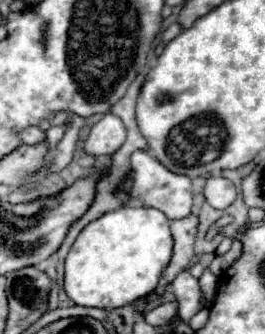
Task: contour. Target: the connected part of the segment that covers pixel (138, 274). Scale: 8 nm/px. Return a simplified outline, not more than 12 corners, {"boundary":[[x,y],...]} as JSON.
{"boundary":[[121,206],[65,258],[79,306],[145,298],[173,256],[169,218]]}

